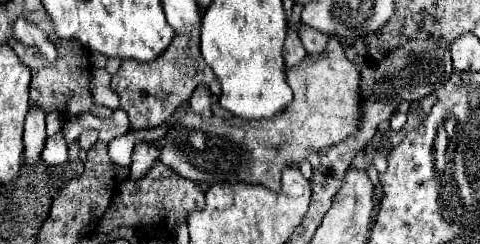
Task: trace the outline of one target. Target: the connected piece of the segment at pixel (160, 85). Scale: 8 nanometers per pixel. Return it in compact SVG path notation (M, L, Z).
M175 34L167 50L151 62L137 62L137 60L123 60L121 68L111 80L113 92L121 98L121 108L127 112L131 130L151 128L163 124L181 104L185 104L193 90L199 84L207 84L215 96L219 96L219 80L215 80L213 70L203 60L199 50L199 38Z

